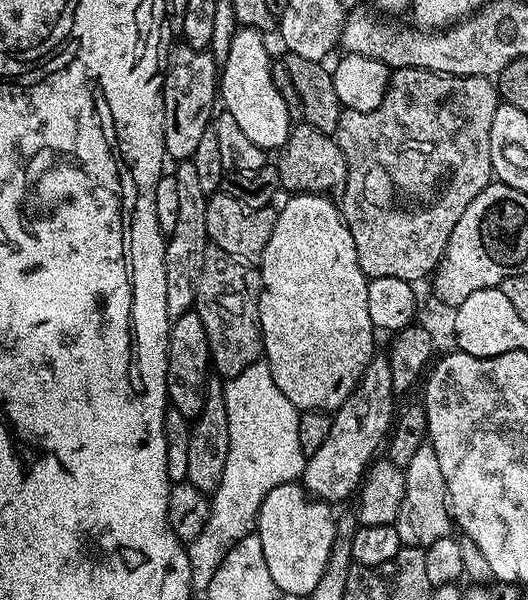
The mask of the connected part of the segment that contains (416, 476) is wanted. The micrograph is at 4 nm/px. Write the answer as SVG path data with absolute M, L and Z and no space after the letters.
M425 443L414 451L404 470L404 494L402 507L395 519L398 539L401 546L409 549L424 549L430 543L438 543L438 539L449 536L453 532L454 522L448 512L448 492L446 479L442 479L442 466L438 463L438 455L434 447Z

